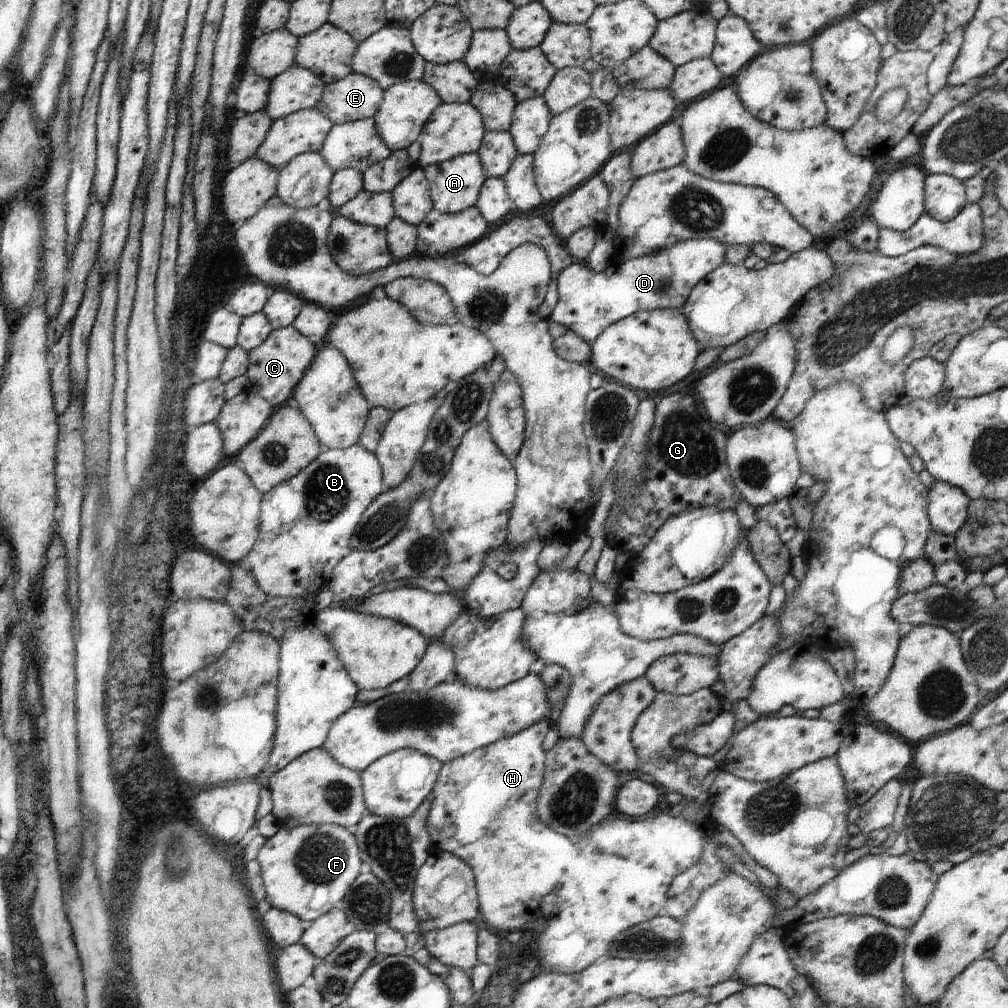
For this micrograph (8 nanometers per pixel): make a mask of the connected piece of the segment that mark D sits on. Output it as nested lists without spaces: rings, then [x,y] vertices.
[[[688,239],[654,254],[631,259],[622,262],[622,264],[610,264],[606,267],[606,270],[599,273],[583,267],[580,263],[572,263],[559,274],[557,280],[558,302],[548,320],[565,326],[568,332],[572,331],[580,336],[582,340],[592,344],[607,326],[638,311],[680,310],[686,299],[691,295],[693,286],[696,286],[709,272],[725,262],[725,248],[725,245],[714,239]]]

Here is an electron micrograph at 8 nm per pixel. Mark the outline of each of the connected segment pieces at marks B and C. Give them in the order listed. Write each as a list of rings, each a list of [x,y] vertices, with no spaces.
[[[359,442],[349,446],[345,449],[326,449],[318,455],[304,470],[295,474],[289,481],[275,486],[272,490],[265,492],[261,500],[260,511],[260,526],[258,533],[258,540],[255,542],[254,548],[245,556],[244,564],[249,571],[254,575],[257,585],[264,594],[273,597],[292,597],[292,598],[313,598],[318,595],[320,590],[330,582],[332,571],[334,567],[344,558],[347,554],[351,553],[351,548],[348,546],[350,537],[362,516],[362,513],[372,504],[372,501],[384,492],[383,474],[381,471],[380,463],[376,458],[375,453],[366,450]]]
[[[292,325],[272,329],[266,340],[248,353],[248,388],[265,398],[272,406],[280,407],[286,404],[317,351],[315,344]]]

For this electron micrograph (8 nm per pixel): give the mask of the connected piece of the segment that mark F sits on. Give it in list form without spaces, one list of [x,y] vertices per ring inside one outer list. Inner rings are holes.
[[[338,825],[281,827],[274,836],[267,838],[256,860],[261,866],[265,900],[275,909],[289,912],[307,925],[346,896],[358,878],[363,862],[356,837],[346,827]]]

